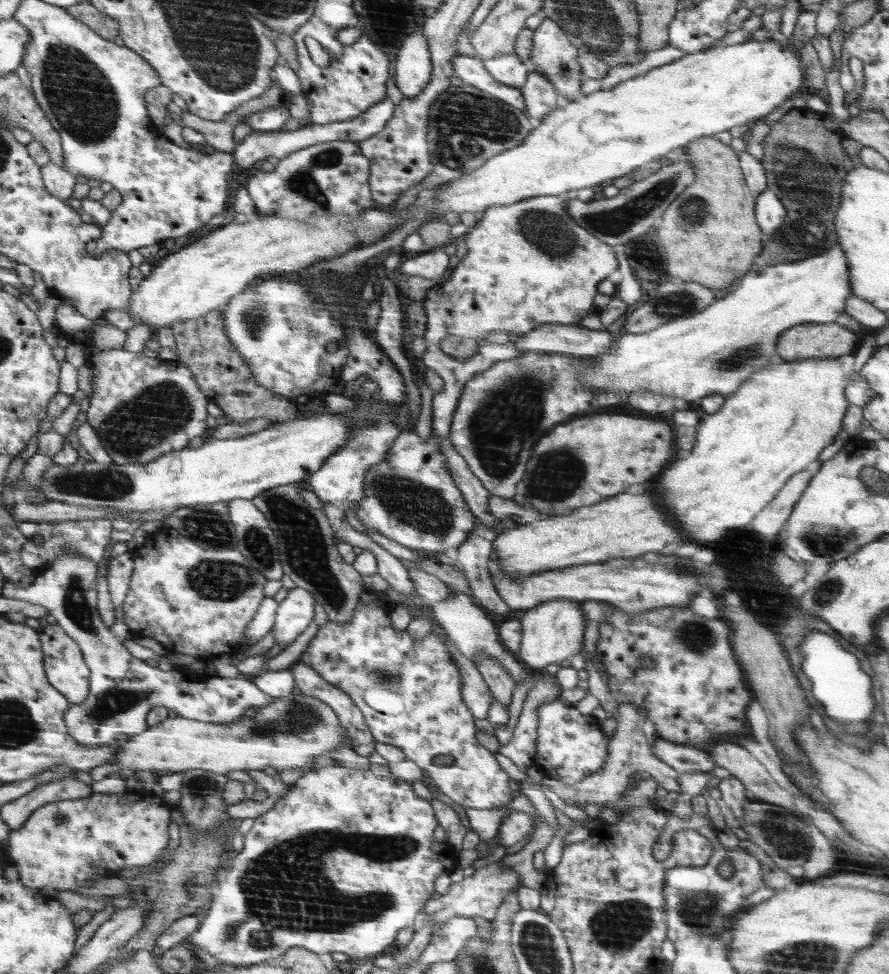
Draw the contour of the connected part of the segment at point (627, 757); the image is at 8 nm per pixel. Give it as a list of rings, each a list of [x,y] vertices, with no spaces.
[[[619,703],[615,719],[617,728],[609,736],[611,755],[608,756],[607,763],[599,771],[573,785],[564,784],[562,781],[546,776],[543,782],[547,787],[562,798],[564,802],[574,807],[581,804],[585,809],[592,811],[604,806],[607,802],[614,802],[620,799],[629,786],[629,779],[637,770],[648,772],[652,780],[659,784],[660,792],[674,791],[680,793],[680,773],[654,756],[651,746],[648,745],[648,738],[646,738],[646,732],[644,732],[649,720],[648,711],[639,709],[632,703]]]

